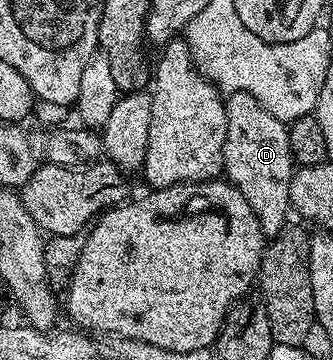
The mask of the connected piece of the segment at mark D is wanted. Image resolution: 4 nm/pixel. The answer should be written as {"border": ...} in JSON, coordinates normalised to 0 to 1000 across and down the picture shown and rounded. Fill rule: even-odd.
{"border":[[[700,256],[679,269],[682,294],[682,369],[676,372],[676,406],[670,408],[670,478],[679,497],[724,539],[736,539],[736,561],[760,572],[760,594],[772,594],[772,617],[784,628],[793,658],[811,661],[865,619],[862,589],[874,578],[868,550],[868,517],[880,486],[880,447],[868,417],[862,383],[865,347],[847,333],[820,328],[772,272],[745,256]]]}

